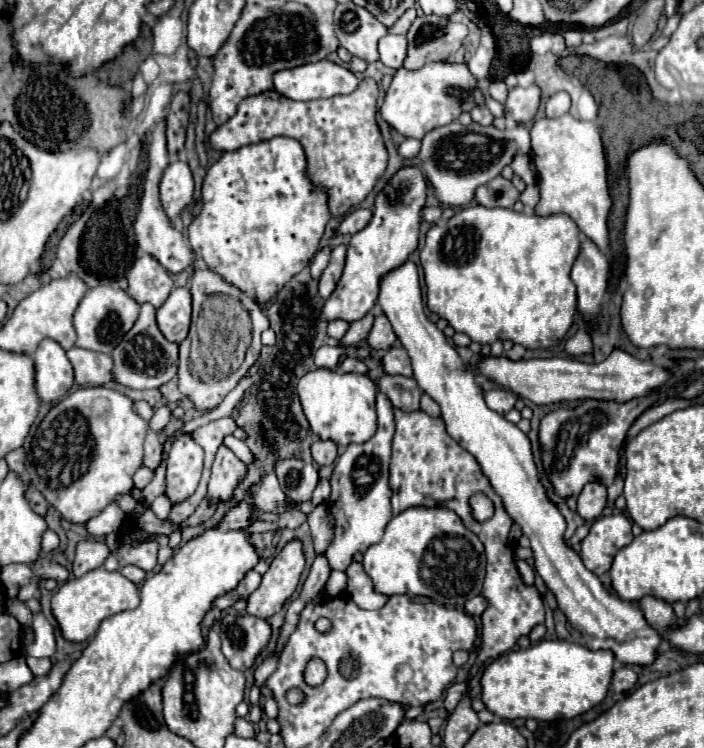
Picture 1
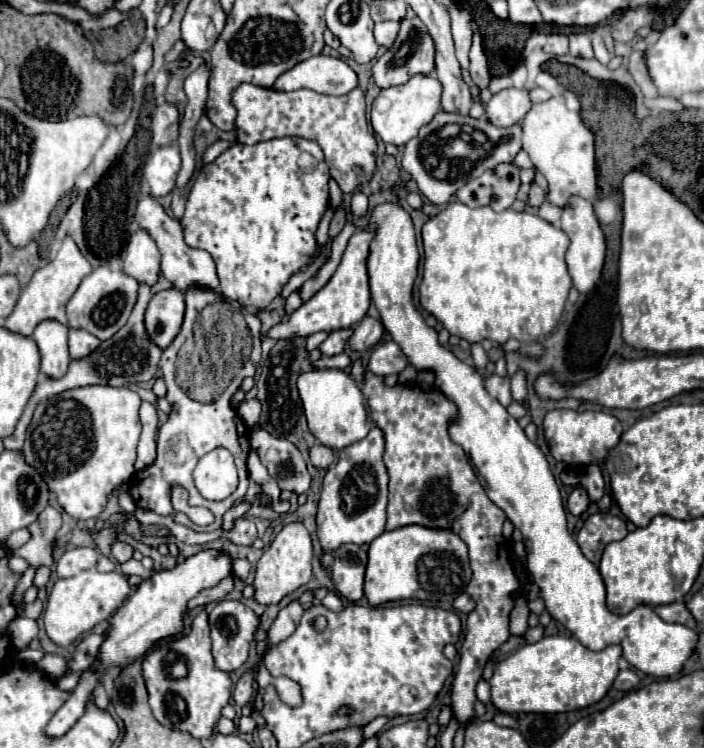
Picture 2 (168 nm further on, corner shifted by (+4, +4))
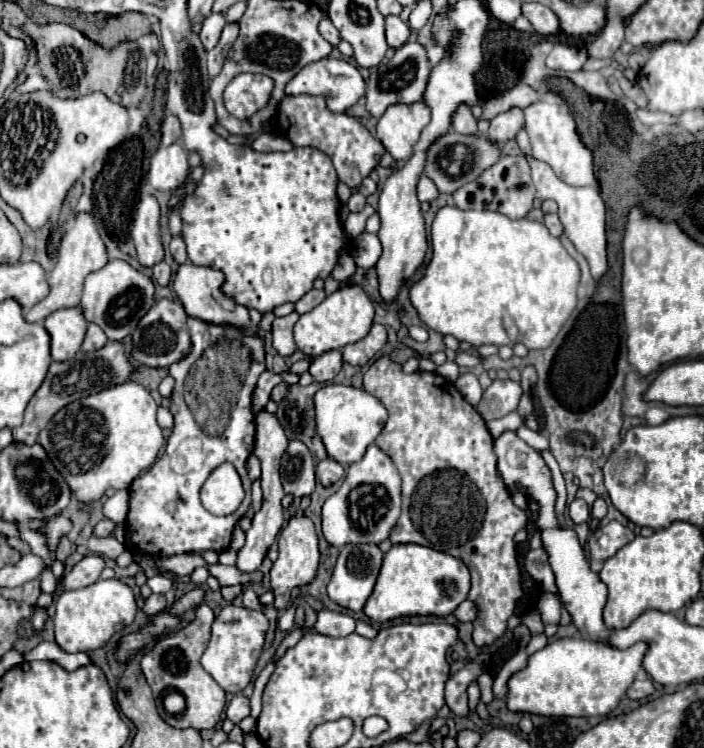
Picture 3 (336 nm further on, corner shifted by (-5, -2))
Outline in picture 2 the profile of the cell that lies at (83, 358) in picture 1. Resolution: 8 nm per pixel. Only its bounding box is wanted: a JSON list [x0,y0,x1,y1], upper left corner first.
[68,328,100,358]

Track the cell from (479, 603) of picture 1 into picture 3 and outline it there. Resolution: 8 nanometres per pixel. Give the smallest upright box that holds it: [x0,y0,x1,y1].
[455,600,477,622]

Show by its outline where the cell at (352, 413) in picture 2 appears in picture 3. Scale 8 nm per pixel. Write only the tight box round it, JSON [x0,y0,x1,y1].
[315,384,387,466]

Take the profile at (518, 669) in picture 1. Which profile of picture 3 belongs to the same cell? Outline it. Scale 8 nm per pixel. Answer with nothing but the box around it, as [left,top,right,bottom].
[507,638,647,716]

